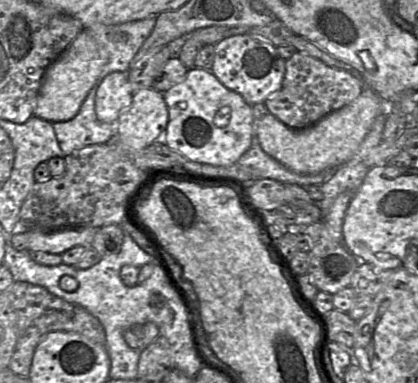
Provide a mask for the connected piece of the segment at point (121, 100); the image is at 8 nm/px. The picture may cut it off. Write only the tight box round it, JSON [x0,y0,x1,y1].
[95,72,133,124]

